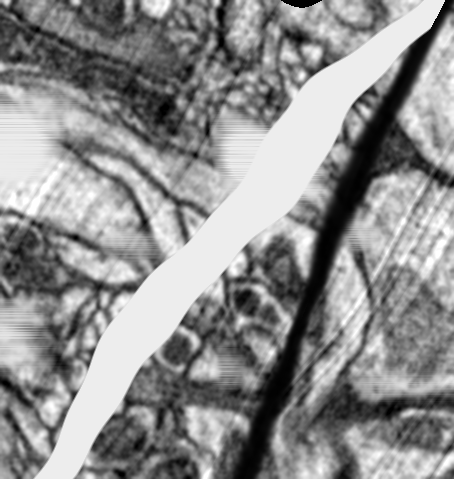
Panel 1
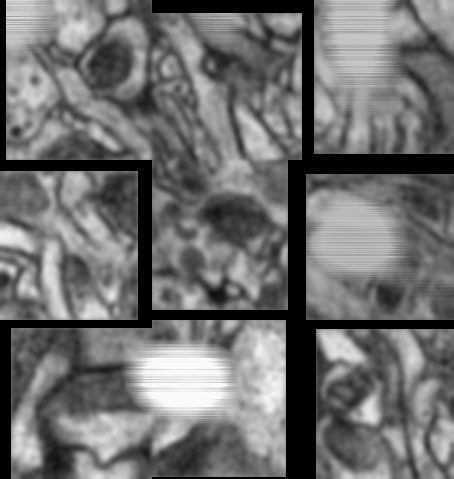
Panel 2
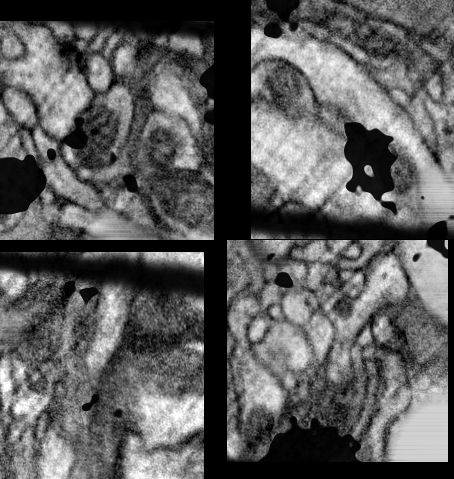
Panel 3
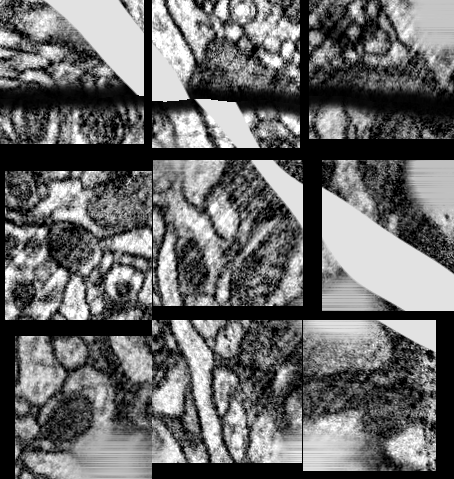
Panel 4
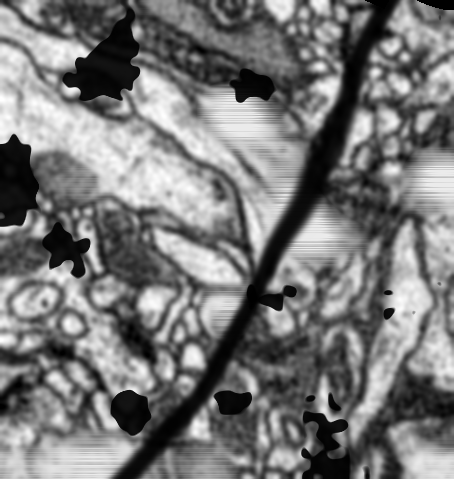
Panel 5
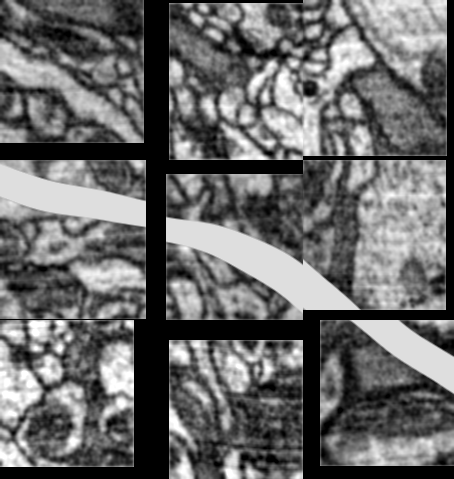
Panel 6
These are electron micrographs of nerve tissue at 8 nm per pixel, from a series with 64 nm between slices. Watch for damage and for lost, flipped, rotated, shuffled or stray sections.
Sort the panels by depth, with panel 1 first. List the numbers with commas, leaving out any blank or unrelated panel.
1, 5, 3, 6, 2, 4

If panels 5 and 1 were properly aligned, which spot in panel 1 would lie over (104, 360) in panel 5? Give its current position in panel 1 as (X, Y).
(24, 377)

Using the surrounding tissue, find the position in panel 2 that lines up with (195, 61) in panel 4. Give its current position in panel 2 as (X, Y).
(209, 50)

